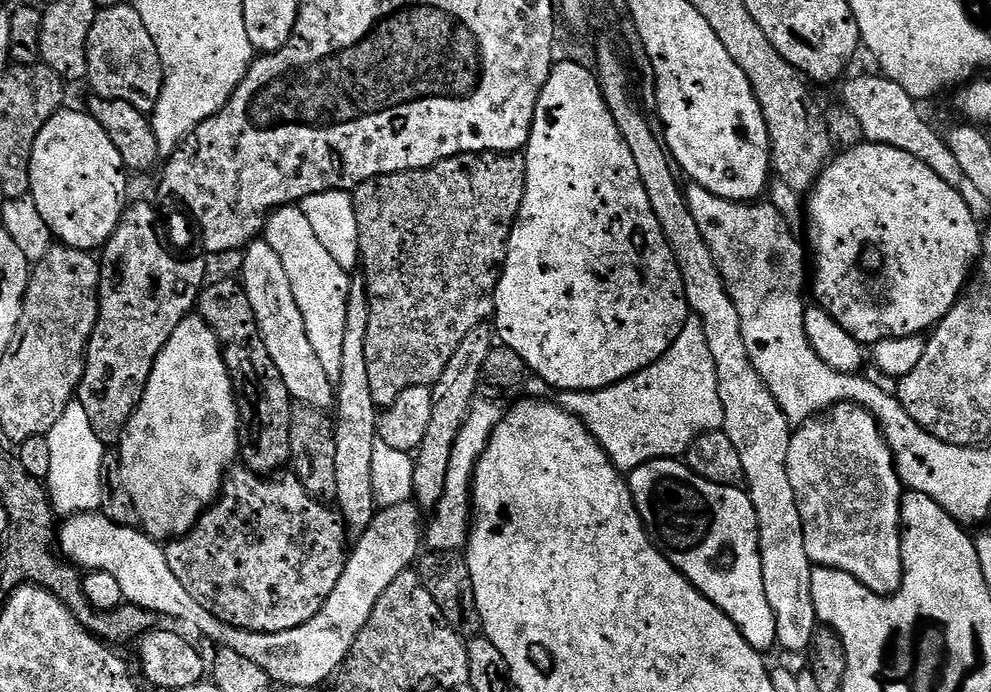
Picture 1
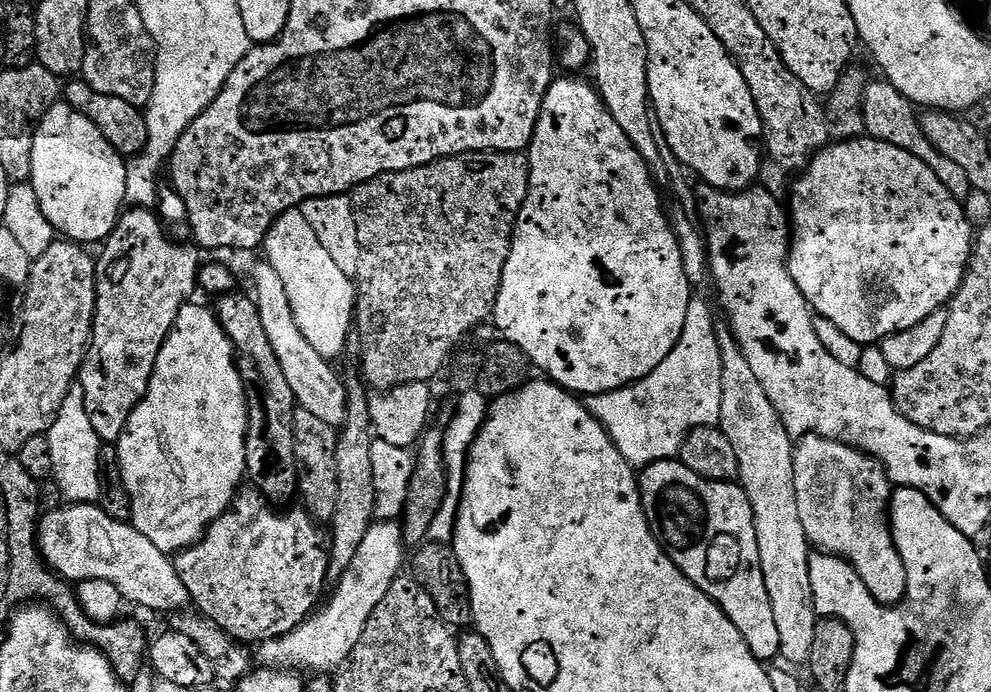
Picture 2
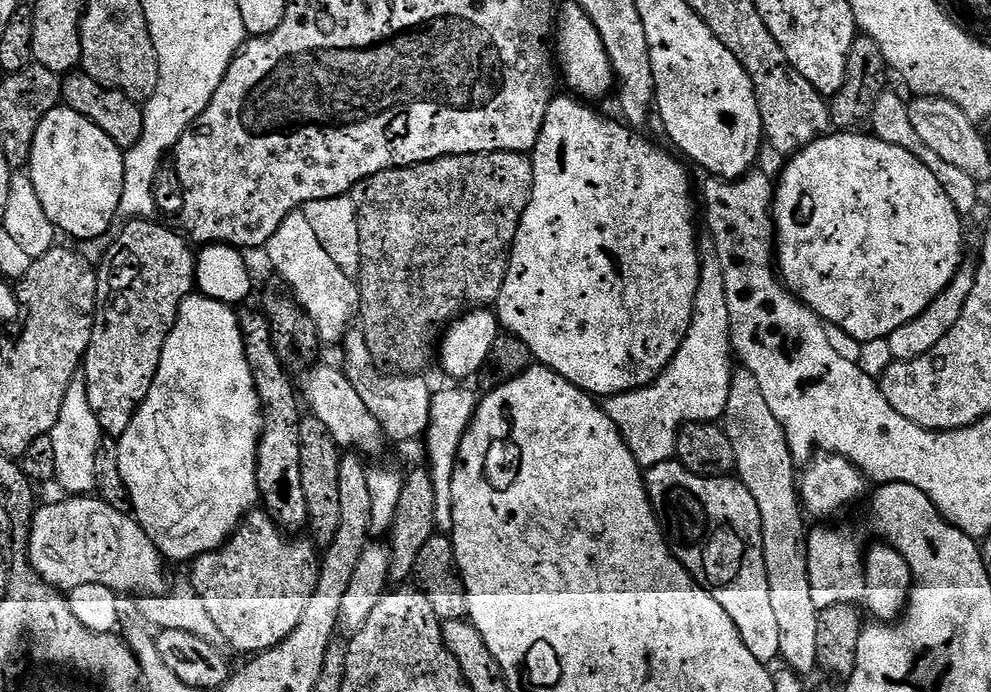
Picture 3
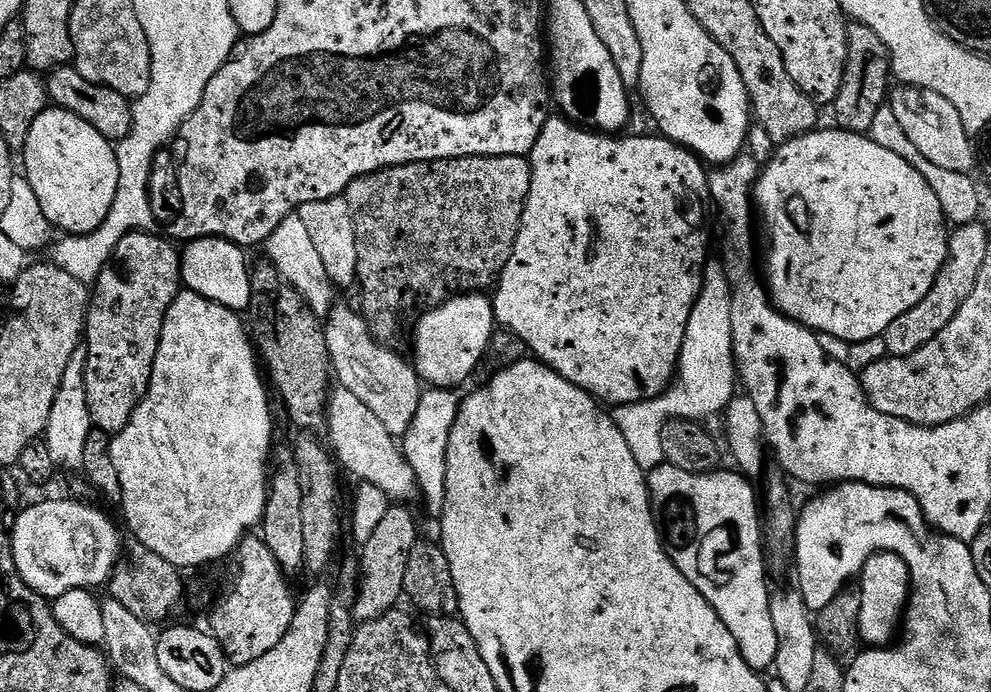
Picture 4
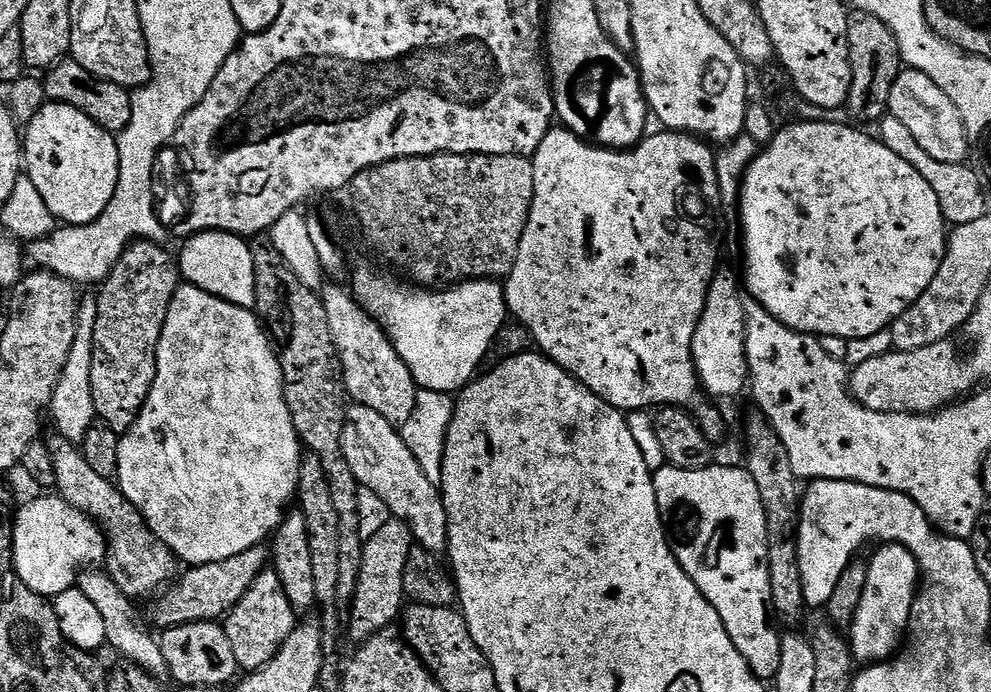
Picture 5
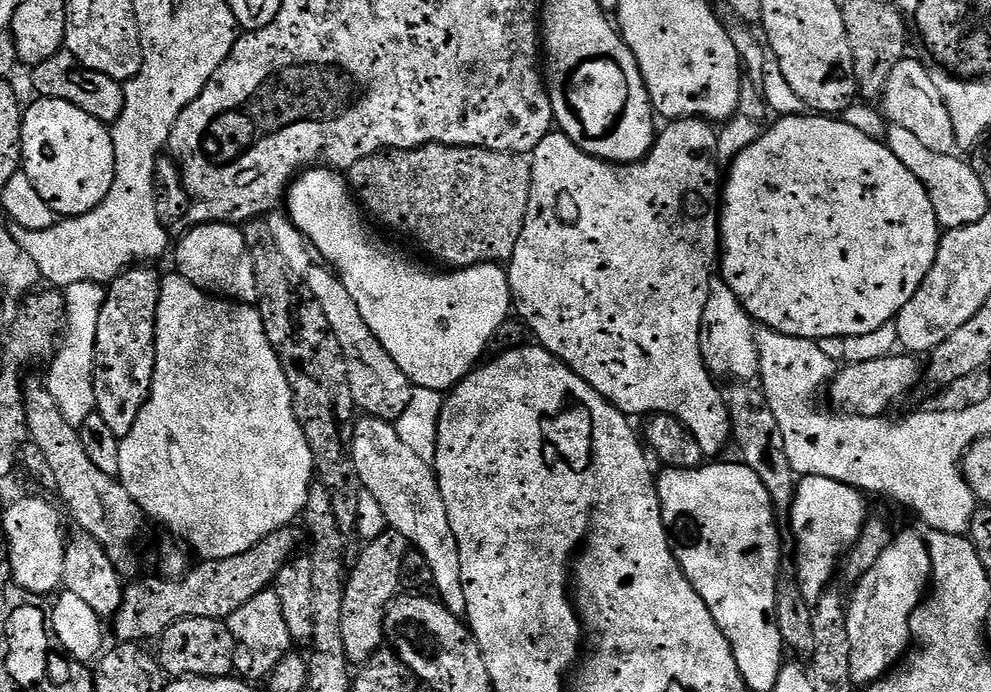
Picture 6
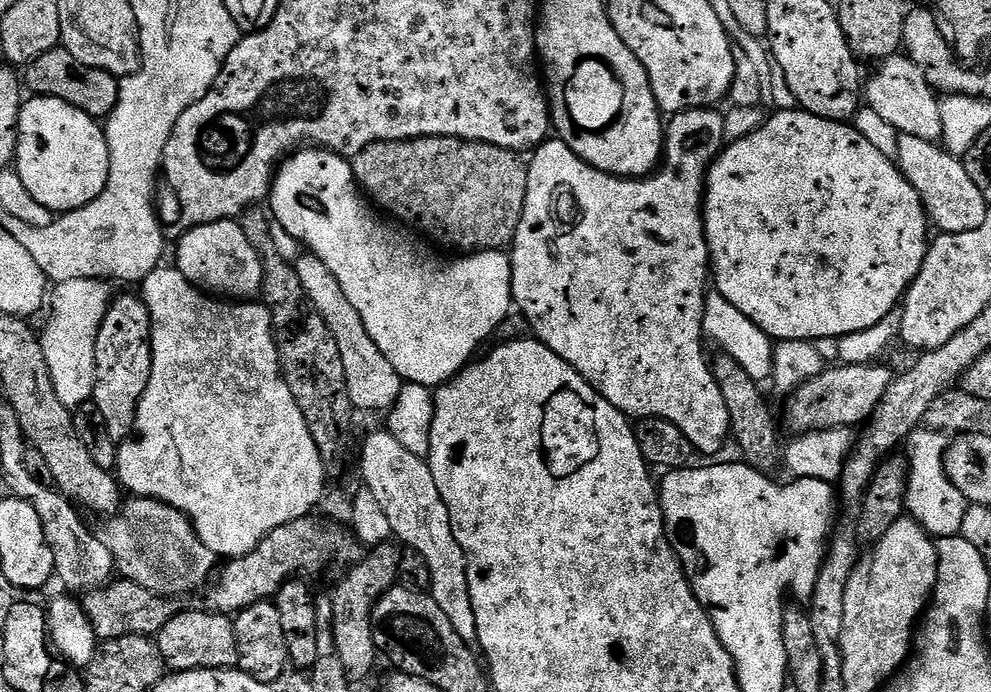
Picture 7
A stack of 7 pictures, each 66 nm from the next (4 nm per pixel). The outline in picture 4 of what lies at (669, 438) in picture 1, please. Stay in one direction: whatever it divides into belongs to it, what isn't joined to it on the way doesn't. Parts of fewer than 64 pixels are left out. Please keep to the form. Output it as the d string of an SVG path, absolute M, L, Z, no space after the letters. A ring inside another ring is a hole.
M718 258L709 259L708 265L704 267L704 277L702 278L702 290L698 294L698 302L694 302L694 310L690 314L690 322L686 326L686 338L682 342L682 350L680 351L680 363L678 365L678 382L669 386L665 392L660 396L655 396L652 400L643 400L642 402L634 402L633 404L622 404L615 409L614 419L618 430L622 430L622 438L626 438L626 446L630 446L630 450L634 453L634 458L638 462L638 466L642 466L642 470L647 474L652 469L657 468L659 464L665 463L664 451L662 450L662 430L666 426L666 422L671 420L694 420L697 422L707 421L707 416L719 417L721 413L727 409L728 403L732 401L733 396L737 395L738 388L738 365L736 362L736 355L732 347L734 346L734 334L732 333L732 327L730 326L730 320L732 315L730 314L730 306L732 305L732 287L730 282L726 278L726 270L724 264Z

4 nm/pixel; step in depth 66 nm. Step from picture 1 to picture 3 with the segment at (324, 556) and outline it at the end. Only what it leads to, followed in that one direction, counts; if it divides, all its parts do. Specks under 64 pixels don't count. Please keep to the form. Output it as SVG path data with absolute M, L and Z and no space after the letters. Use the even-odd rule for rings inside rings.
M253 510L241 520L221 548L215 548L213 552L191 561L192 588L202 598L210 619L218 625L218 630L222 630L222 638L226 638L231 651L259 654L277 648L295 630L298 622L302 622L302 614L306 614L310 594L314 594L314 586L320 577L321 557L312 540L296 539L300 538L285 535L267 512Z

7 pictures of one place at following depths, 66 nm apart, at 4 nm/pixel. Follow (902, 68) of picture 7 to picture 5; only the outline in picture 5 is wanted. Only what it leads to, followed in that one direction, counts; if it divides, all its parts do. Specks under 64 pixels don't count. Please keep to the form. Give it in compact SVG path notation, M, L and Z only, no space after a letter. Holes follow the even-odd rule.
M911 70L901 71L890 90L888 112L898 118L898 122L902 122L906 130L910 130L918 146L922 146L922 150L926 150L930 158L938 158L938 162L947 164L964 164L967 161L970 137L964 129L962 118L954 102L950 102L950 98L946 98L946 94L942 94L942 90L938 90L938 86L934 86L930 78L926 78L926 74Z

